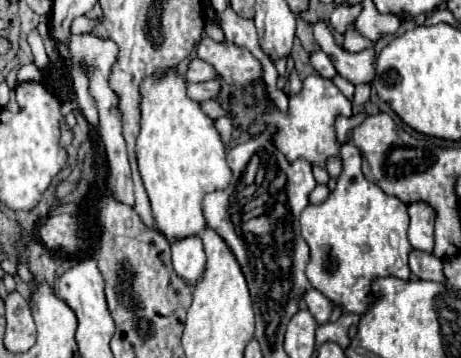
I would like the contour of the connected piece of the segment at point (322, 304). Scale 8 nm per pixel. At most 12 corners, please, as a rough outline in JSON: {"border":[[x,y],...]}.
{"border":[[315,288],[305,292],[309,312],[325,324],[333,312],[331,304]]}

